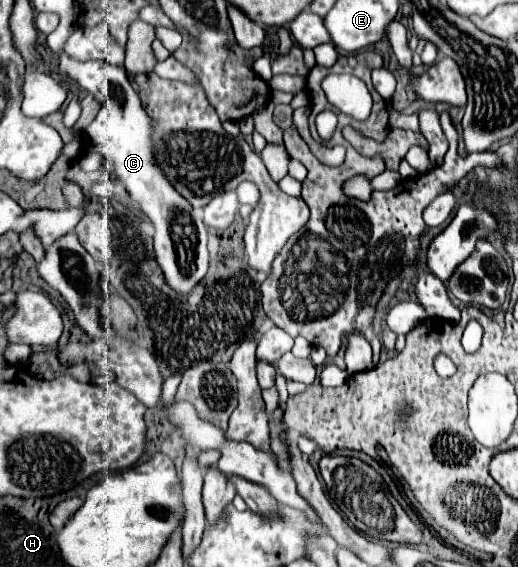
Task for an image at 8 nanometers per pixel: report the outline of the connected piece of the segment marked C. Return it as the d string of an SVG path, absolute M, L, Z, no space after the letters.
M61 53L61 69L77 81L77 85L103 105L97 119L91 123L91 149L101 153L113 177L123 183L129 197L139 205L139 209L147 215L147 219L155 227L155 259L159 267L163 267L167 285L171 285L179 293L191 291L199 279L207 273L209 267L209 251L207 251L207 227L203 219L179 191L171 185L163 169L155 159L155 143L153 143L153 119L141 105L137 91L131 87L127 79L127 71L123 67L111 67L103 61L85 61L75 63Z

